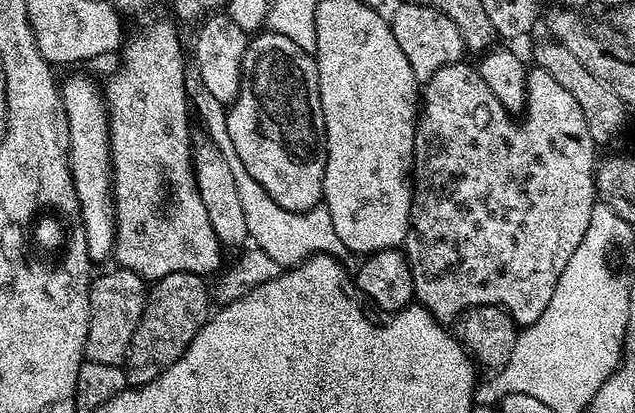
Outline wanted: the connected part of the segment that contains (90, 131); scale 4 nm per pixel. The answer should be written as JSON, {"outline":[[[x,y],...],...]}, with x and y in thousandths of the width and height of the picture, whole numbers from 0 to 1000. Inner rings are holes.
{"outline":[[[117,182],[94,218],[101,264],[107,274],[110,315],[110,416],[126,513],[126,557],[135,567],[143,630],[175,625],[180,603],[180,477],[173,412],[173,278],[167,271],[167,235],[146,189]]]}

